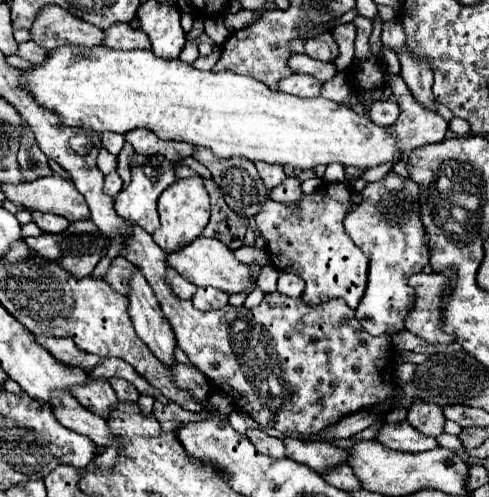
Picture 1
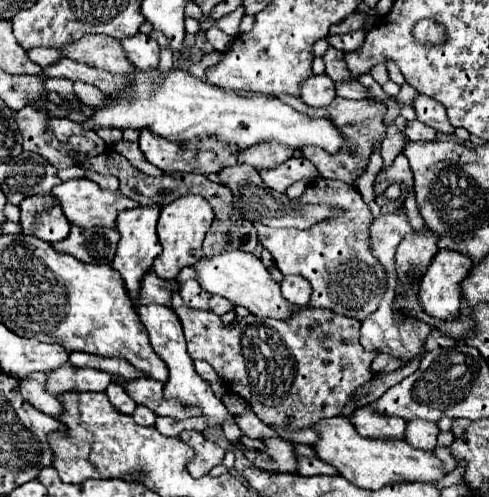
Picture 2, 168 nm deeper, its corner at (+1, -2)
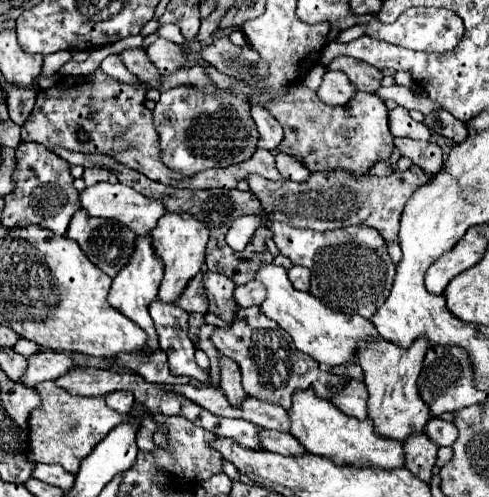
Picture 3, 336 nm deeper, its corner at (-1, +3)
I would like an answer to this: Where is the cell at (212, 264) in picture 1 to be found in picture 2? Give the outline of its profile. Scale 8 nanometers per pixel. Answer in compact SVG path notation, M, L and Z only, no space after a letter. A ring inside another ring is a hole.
M224 252L216 254L212 258L202 258L198 264L194 264L198 270L198 280L202 288L210 294L224 296L230 302L248 308L258 318L276 318L276 320L288 320L294 312L294 306L282 296L280 284L270 276L268 268L262 264L260 258L246 252Z

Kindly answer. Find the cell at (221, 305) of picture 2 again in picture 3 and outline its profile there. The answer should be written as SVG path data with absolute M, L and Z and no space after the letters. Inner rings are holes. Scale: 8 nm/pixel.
M248 281L246 285L238 285L234 289L234 301L238 307L252 307L252 305L260 305L264 301L266 293L264 287L256 281Z

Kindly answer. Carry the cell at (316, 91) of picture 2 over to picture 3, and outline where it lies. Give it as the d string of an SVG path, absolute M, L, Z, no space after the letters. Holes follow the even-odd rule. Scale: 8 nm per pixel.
M326 71L322 85L318 87L318 97L322 103L326 105L344 105L354 93L356 89L352 87L352 83L348 81L348 77L340 71Z

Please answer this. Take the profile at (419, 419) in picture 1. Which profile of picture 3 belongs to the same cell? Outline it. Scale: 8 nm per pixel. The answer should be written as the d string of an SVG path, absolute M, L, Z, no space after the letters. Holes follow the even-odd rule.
M416 431L404 441L406 469L412 471L422 481L430 481L432 467L436 463L438 445L426 435L426 431Z

